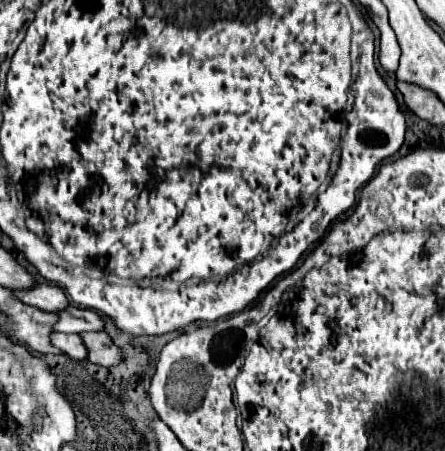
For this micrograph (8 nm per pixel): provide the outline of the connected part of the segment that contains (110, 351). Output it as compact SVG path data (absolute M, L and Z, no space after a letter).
M96 331L96 333L80 333L82 343L88 351L88 361L102 365L102 367L112 367L118 365L122 361L122 353L120 349L116 349L116 345L112 345L108 333L104 331Z

